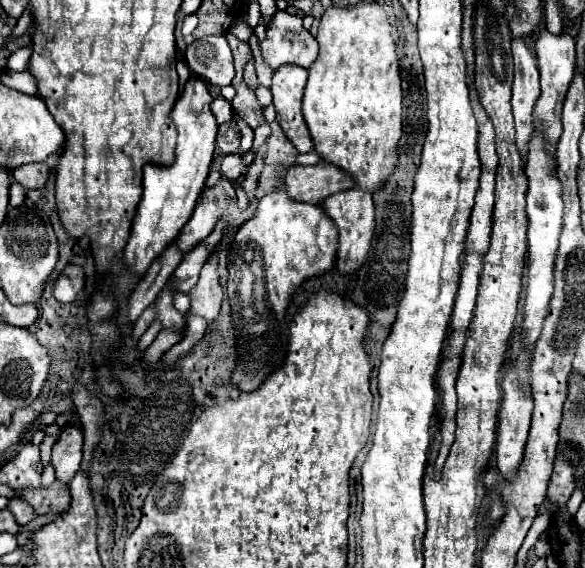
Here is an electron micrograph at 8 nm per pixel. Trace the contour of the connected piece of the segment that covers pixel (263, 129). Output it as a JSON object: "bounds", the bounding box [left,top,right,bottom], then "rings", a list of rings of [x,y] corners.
{"bounds":[251,123,271,152],"rings":[[[269,123],[262,124],[254,130],[254,142],[251,150],[253,152],[257,152],[260,146],[265,143],[266,139],[271,134],[271,128]]]}

